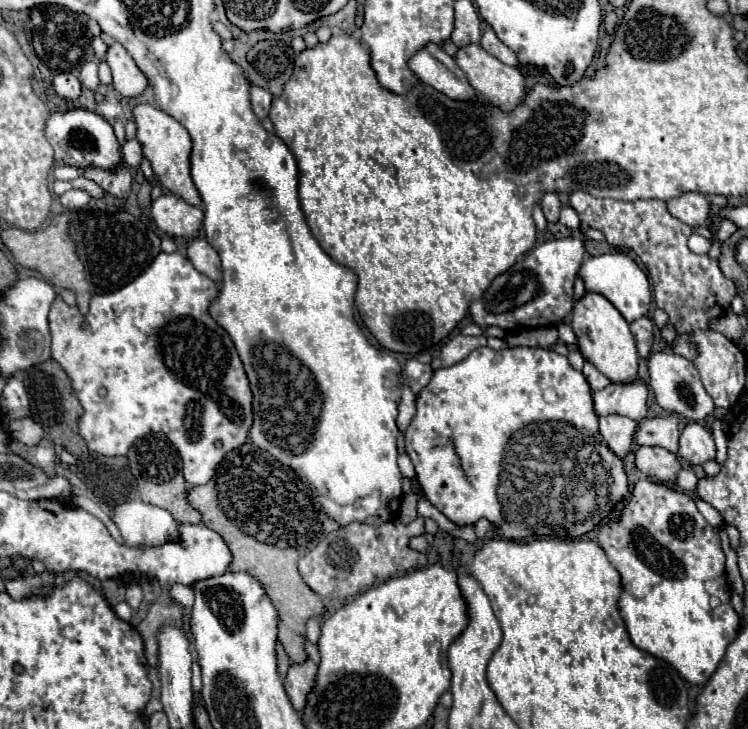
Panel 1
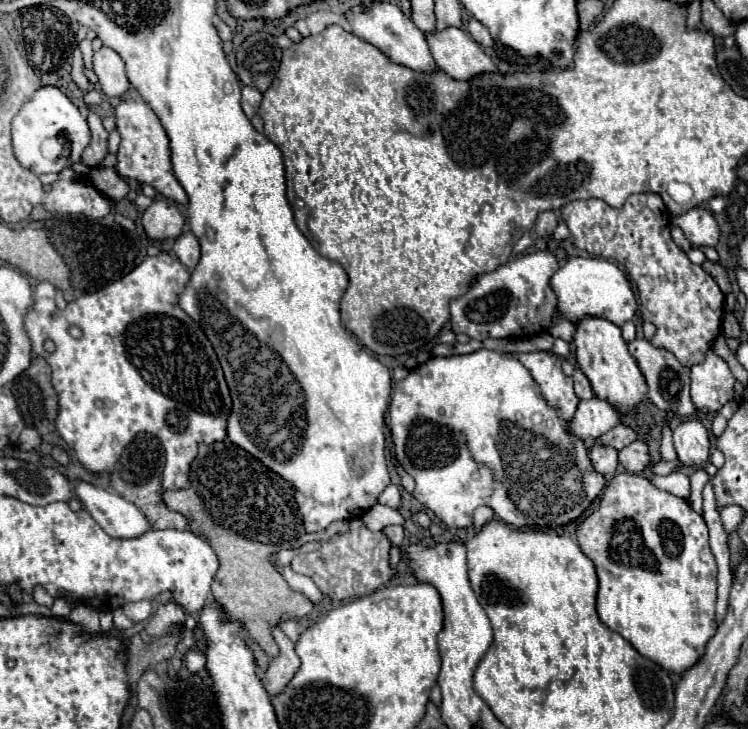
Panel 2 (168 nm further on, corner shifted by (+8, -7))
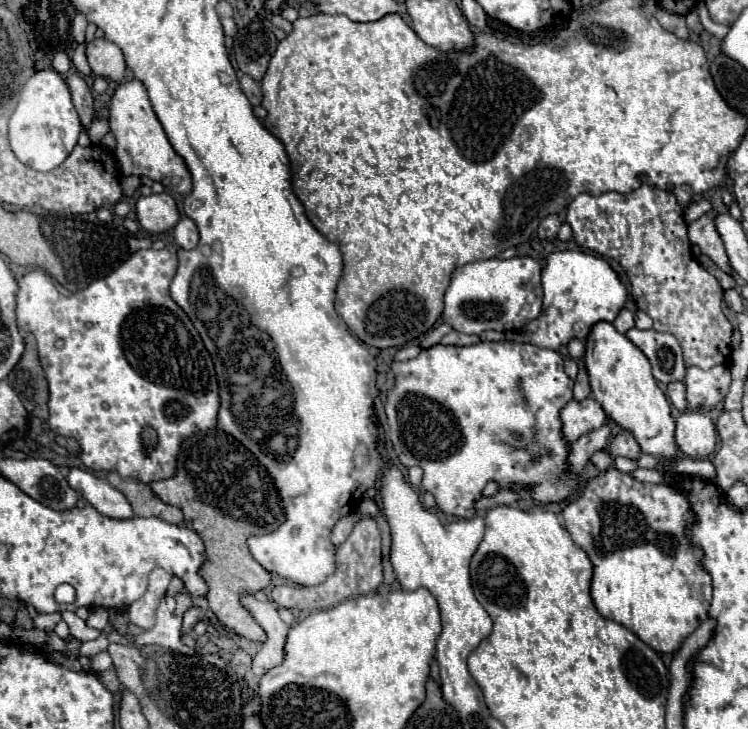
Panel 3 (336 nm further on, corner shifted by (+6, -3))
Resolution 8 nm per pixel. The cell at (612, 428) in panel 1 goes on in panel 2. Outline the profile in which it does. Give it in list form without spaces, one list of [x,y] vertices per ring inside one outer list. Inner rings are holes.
[[[594,445],[594,447],[590,447],[590,461],[598,473],[602,473],[606,479],[610,479],[618,467],[618,451],[612,447]]]

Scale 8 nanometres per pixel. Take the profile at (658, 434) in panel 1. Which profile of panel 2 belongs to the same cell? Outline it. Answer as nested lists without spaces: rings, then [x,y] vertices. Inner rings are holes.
[[[616,425],[612,431],[606,431],[604,435],[600,435],[598,439],[594,439],[594,443],[600,443],[600,445],[610,445],[614,449],[622,449],[626,447],[628,443],[632,443],[636,439],[636,433],[626,427],[626,425]]]

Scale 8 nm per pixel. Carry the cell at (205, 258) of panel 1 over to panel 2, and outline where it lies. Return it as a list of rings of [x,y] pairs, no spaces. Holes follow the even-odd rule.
[[[184,231],[182,235],[176,237],[174,253],[176,253],[176,257],[180,259],[180,263],[184,267],[194,269],[198,259],[200,259],[200,243],[198,243],[198,239],[190,231]]]

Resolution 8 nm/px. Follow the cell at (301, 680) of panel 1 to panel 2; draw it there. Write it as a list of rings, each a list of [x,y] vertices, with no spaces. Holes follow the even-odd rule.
[[[272,627],[272,637],[280,649],[280,653],[270,659],[266,673],[262,675],[262,685],[270,695],[280,693],[288,681],[294,677],[300,667],[300,657],[294,651],[294,643],[280,631],[280,627]]]

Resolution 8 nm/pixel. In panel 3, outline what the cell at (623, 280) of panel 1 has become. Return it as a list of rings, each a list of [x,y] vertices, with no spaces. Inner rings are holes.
[[[558,251],[546,259],[542,269],[544,287],[544,307],[542,315],[528,323],[520,331],[508,331],[506,337],[512,341],[524,341],[538,347],[558,349],[566,345],[572,337],[584,341],[588,331],[598,321],[614,321],[624,309],[628,291],[616,271],[598,255],[584,251]]]

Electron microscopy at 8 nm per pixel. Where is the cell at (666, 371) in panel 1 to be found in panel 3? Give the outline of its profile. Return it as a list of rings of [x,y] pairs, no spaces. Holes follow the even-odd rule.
[[[630,329],[626,337],[648,357],[656,381],[660,381],[662,385],[668,385],[672,381],[684,381],[686,367],[682,361],[682,349],[674,335],[658,333],[654,329]]]

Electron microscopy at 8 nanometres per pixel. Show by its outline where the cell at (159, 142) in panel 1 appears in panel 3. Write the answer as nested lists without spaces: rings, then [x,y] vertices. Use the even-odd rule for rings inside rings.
[[[132,79],[132,81],[122,83],[116,89],[112,103],[110,103],[110,129],[118,143],[114,157],[116,157],[118,169],[124,177],[144,175],[144,177],[150,177],[152,181],[162,183],[166,189],[170,189],[174,193],[182,193],[182,195],[190,193],[190,189],[192,189],[190,173],[188,173],[184,161],[176,155],[176,151],[168,143],[168,137],[150,105],[148,91],[140,81]]]

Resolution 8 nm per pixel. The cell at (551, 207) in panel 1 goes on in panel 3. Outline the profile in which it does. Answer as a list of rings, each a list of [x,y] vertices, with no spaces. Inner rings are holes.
[[[548,215],[540,221],[540,227],[538,227],[538,237],[540,239],[554,239],[556,233],[560,229],[560,219],[558,215]]]

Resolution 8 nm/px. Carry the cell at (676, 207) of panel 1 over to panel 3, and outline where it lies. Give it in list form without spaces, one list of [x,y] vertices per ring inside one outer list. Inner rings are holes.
[[[702,215],[700,219],[696,219],[694,223],[688,225],[688,237],[692,243],[696,243],[702,253],[706,253],[722,271],[730,273],[732,267],[728,263],[728,255],[724,251],[724,243],[716,231],[714,219],[708,215]]]

